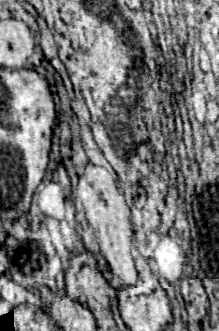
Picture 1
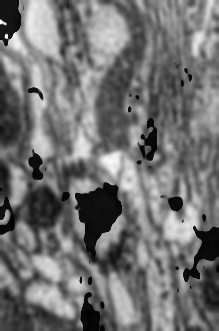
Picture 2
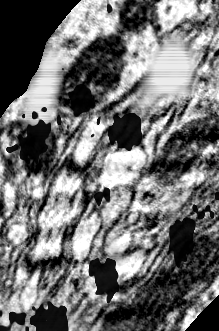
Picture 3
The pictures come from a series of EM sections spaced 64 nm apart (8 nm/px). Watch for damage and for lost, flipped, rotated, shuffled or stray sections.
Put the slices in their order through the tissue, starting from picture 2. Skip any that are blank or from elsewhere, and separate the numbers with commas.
2, 3, 1

